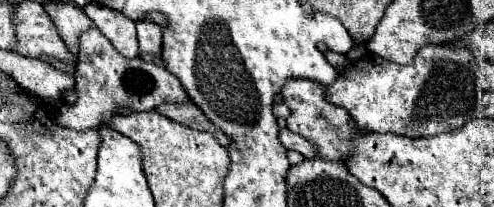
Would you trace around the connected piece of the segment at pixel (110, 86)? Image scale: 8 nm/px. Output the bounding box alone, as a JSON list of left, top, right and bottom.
[54,28,188,130]

